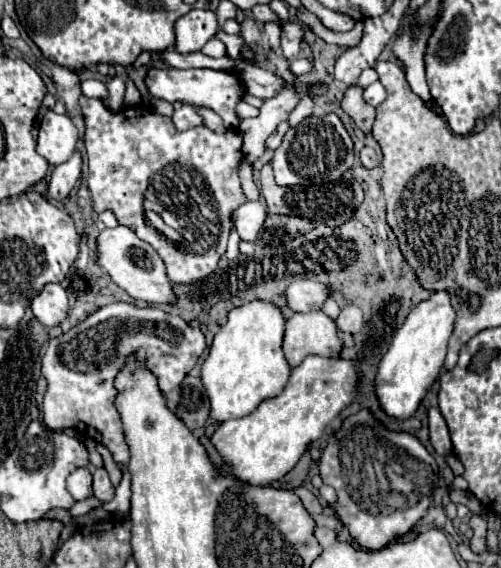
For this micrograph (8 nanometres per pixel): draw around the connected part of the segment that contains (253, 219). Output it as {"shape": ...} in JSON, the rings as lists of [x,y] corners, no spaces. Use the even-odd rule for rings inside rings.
{"shape":[[[264,200],[258,202],[244,202],[238,210],[236,210],[236,232],[240,236],[240,240],[248,240],[248,242],[256,242],[258,232],[262,230],[266,220],[266,204]]]}

